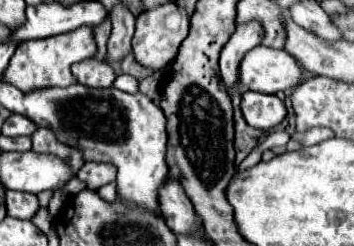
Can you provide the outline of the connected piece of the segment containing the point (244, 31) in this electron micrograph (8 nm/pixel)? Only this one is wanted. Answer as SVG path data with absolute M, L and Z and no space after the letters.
M243 22L243 26L237 24L237 30L231 34L219 60L221 78L227 88L237 84L239 62L251 48L259 46L259 38L263 38L263 26L259 26L259 22Z

